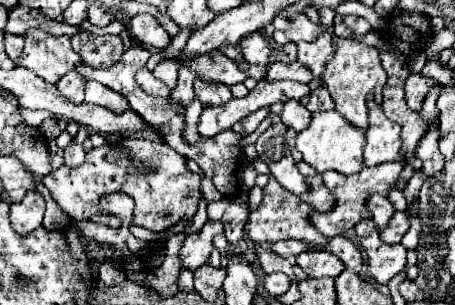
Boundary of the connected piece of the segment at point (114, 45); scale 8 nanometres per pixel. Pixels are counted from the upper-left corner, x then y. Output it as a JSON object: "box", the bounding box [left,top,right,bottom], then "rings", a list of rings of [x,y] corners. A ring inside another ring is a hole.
{"box":[71,32,123,68],"rings":[[[79,32],[71,38],[73,50],[77,50],[83,62],[91,68],[111,68],[121,58],[123,40],[119,36],[95,36],[91,32]]]}

